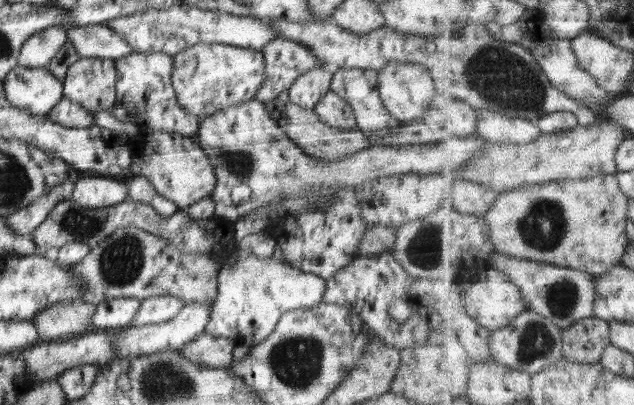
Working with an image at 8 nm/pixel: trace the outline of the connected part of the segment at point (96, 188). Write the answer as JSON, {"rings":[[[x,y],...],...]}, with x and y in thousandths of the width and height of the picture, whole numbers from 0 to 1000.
{"rings":[[[129,432],[118,457],[112,494],[129,514],[158,516],[202,494],[202,462],[177,437]]]}

